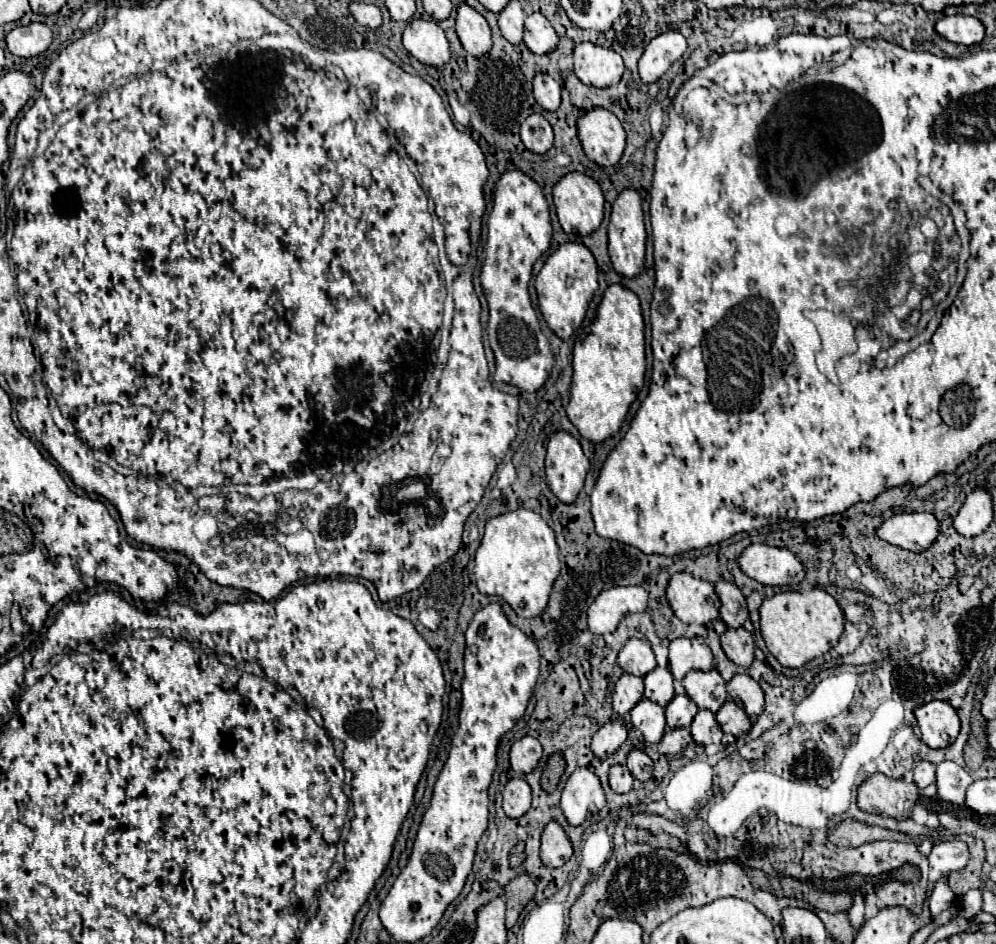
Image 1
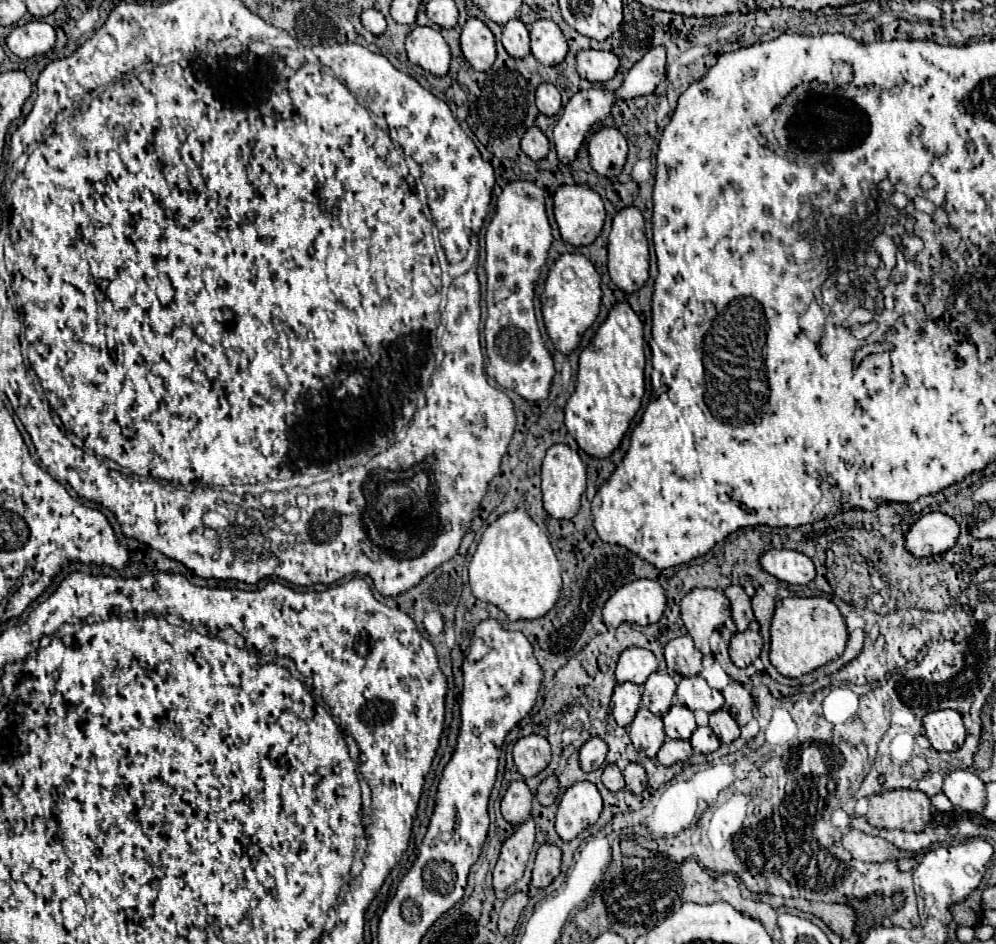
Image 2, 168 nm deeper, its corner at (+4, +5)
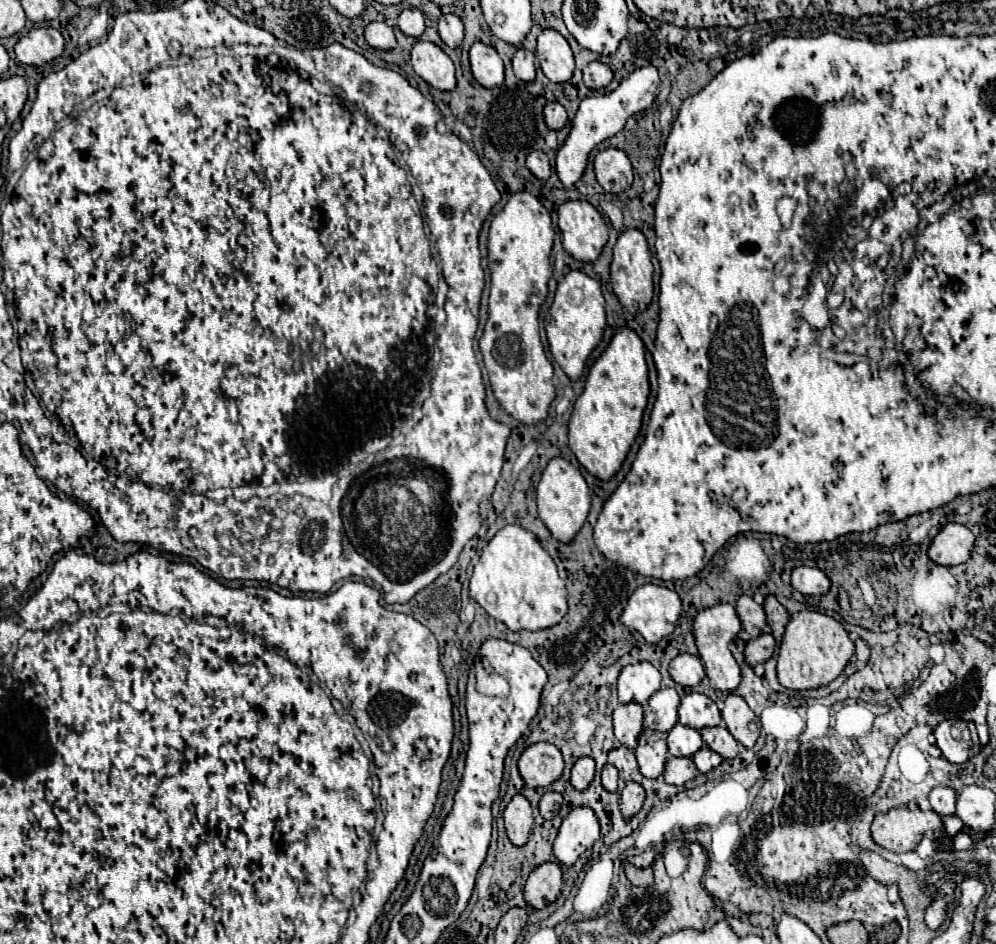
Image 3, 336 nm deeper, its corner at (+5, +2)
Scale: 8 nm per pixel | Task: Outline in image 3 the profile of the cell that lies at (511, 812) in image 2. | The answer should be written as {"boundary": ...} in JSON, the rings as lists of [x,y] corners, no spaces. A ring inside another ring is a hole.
{"boundary":[[[515,795],[507,805],[503,819],[505,819],[507,837],[511,839],[511,843],[515,847],[527,845],[533,831],[533,813],[531,813],[529,801],[523,795]]]}

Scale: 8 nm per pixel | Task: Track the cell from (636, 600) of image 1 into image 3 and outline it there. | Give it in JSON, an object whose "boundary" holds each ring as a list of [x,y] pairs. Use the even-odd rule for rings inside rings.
{"boundary":[[[647,583],[631,595],[621,615],[621,623],[641,633],[647,643],[657,643],[673,633],[681,611],[683,605],[677,591]]]}

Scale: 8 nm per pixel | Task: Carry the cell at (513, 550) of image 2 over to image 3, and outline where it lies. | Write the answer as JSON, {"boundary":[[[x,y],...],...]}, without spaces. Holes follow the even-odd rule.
{"boundary":[[[505,525],[481,551],[471,577],[471,597],[511,631],[539,631],[557,625],[567,613],[567,589],[555,561],[531,531]]]}

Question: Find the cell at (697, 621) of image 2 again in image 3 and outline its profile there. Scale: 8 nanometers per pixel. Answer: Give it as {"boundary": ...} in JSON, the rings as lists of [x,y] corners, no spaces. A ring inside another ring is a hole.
{"boundary":[[[719,603],[715,607],[709,607],[707,611],[699,611],[699,615],[695,617],[693,635],[695,635],[695,641],[697,641],[699,655],[705,661],[707,677],[709,677],[713,689],[733,693],[741,683],[741,669],[739,669],[731,649],[729,649],[729,645],[735,641],[739,631],[741,631],[741,621],[737,617],[735,607],[729,605],[729,603]]]}

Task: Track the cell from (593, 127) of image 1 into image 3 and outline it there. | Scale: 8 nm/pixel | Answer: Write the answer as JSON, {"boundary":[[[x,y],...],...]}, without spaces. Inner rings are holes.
{"boundary":[[[605,149],[595,155],[595,175],[607,193],[623,193],[633,183],[633,167],[629,157],[619,149]]]}

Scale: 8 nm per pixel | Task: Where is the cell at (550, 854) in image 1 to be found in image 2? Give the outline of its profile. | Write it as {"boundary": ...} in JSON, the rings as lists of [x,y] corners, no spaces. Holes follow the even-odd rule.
{"boundary":[[[542,844],[536,854],[536,864],[532,870],[532,884],[536,888],[548,886],[560,874],[562,852],[554,844]]]}

